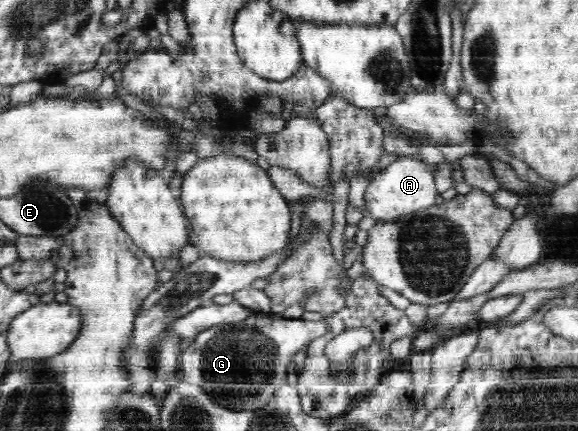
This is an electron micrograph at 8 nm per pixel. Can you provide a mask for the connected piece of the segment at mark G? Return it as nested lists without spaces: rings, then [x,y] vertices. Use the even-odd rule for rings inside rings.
[[[258,313],[248,316],[244,321],[238,323],[225,323],[221,325],[215,325],[213,327],[213,331],[204,334],[196,334],[196,337],[192,339],[189,343],[186,343],[184,347],[181,349],[181,353],[179,354],[179,364],[181,365],[181,370],[183,370],[183,376],[185,376],[185,382],[189,382],[189,384],[193,384],[193,382],[199,382],[199,386],[204,388],[204,392],[207,392],[209,399],[215,398],[215,404],[221,404],[223,407],[228,408],[229,410],[259,410],[259,408],[255,408],[255,406],[261,406],[261,402],[259,400],[271,400],[275,394],[275,390],[285,382],[287,378],[287,370],[289,370],[289,362],[291,362],[291,358],[295,358],[295,354],[297,352],[301,352],[303,348],[307,348],[310,342],[313,342],[315,338],[319,338],[323,336],[325,332],[329,330],[327,327],[327,323],[325,321],[309,321],[302,318],[299,319],[286,319],[283,316],[279,316],[275,313]],[[213,390],[223,390],[223,392],[229,392],[227,396],[229,398],[225,398],[225,396],[217,396]]]

